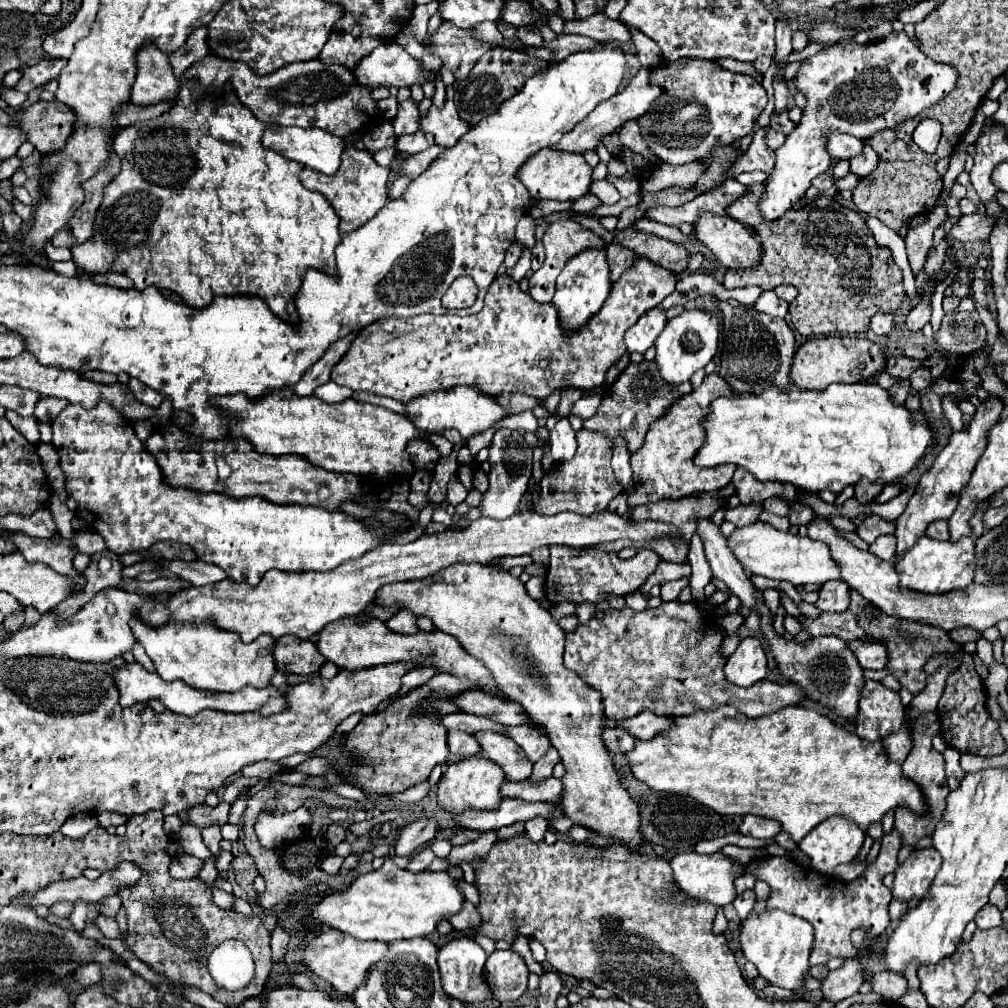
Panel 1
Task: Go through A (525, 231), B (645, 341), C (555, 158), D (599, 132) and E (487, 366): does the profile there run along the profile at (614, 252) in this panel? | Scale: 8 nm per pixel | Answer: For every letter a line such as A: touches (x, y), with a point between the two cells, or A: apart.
A: apart
B: apart
C: apart
D: apart
E: touches (624, 272)

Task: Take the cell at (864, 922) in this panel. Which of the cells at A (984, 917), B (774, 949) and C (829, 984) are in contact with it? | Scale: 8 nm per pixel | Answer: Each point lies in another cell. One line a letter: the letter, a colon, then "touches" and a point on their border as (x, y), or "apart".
A: apart
B: touches (804, 920)
C: touches (853, 957)

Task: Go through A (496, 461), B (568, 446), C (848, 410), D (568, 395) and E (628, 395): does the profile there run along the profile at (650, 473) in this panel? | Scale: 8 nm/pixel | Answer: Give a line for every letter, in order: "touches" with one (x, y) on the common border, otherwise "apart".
A: apart
B: apart
C: touches (704, 435)
D: apart
E: touches (661, 416)

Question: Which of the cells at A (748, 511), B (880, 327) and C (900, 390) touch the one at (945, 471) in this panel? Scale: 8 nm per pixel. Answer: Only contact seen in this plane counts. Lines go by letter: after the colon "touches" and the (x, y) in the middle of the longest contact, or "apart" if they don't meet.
A: apart
B: apart
C: apart

